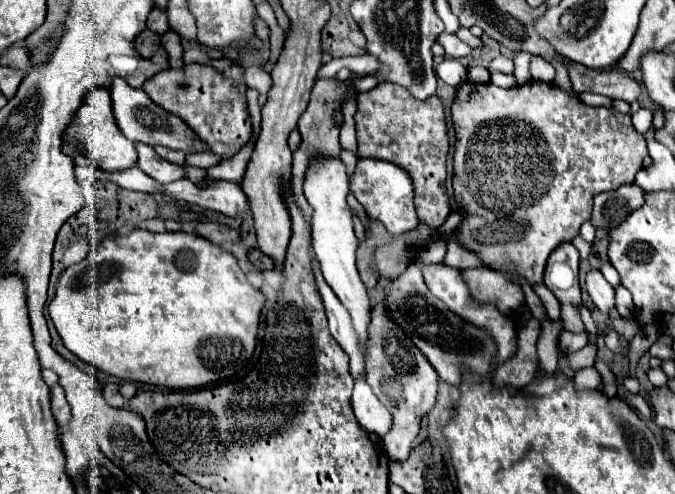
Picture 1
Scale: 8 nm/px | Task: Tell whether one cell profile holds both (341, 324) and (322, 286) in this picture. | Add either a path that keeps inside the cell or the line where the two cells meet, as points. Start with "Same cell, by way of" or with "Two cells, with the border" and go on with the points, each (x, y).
Same cell, by way of (341, 322)

